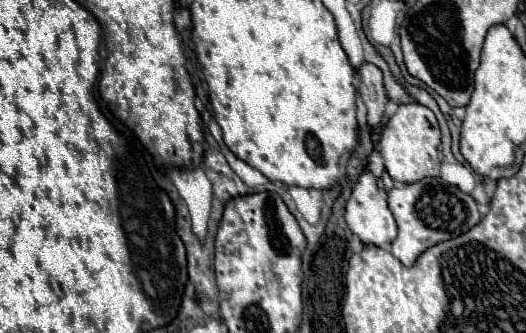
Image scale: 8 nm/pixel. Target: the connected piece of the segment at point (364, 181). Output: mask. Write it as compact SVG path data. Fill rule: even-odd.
M365 168L361 172L361 176L357 178L357 182L351 190L351 196L345 206L345 220L351 228L351 232L355 232L363 244L389 246L393 242L393 238L397 236L397 224L387 206L387 192L385 192L385 188L379 186L379 180L375 178L375 174L369 168Z

